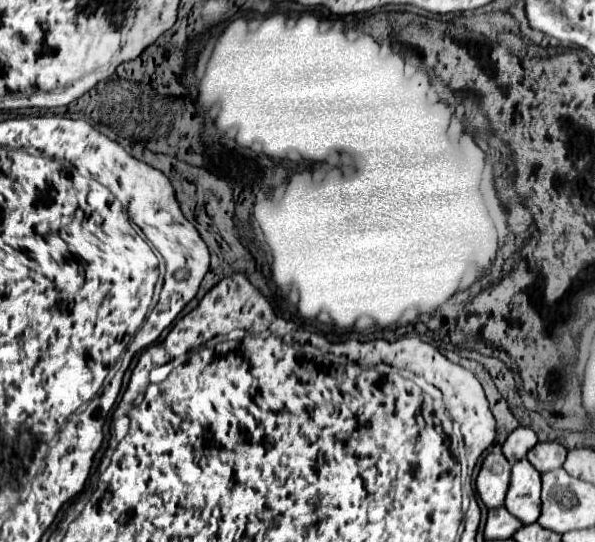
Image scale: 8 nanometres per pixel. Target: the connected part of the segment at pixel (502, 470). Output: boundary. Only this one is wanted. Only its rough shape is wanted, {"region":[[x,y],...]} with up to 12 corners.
{"region":[[500,450],[484,458],[476,490],[488,508],[504,506],[512,466]]}

